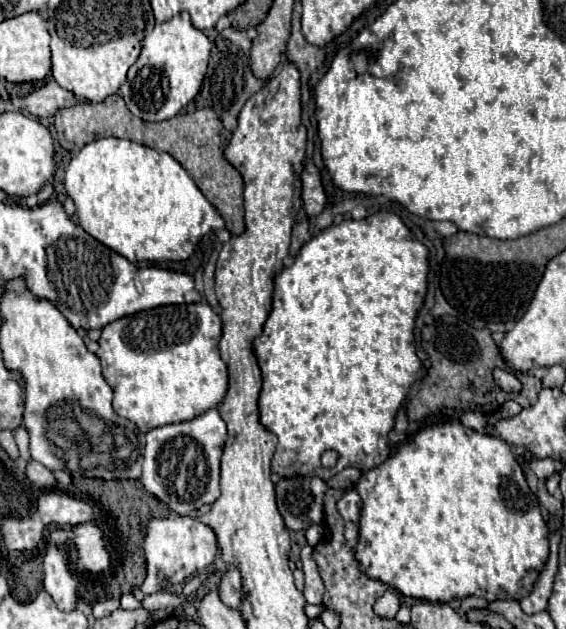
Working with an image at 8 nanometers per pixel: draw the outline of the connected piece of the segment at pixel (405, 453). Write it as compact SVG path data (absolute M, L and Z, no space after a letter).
M453 421L453 423L437 423L431 425L423 431L419 431L413 439L405 441L395 453L391 453L381 465L361 473L357 485L355 485L359 497L361 497L361 517L359 517L359 541L353 547L353 555L355 561L359 563L359 569L371 577L371 579L379 579L387 585L391 585L393 589L397 589L399 593L407 595L407 597L415 597L415 599L425 599L425 601L451 601L455 597L463 599L469 595L477 595L483 597L487 601L511 601L511 599L523 599L531 593L539 571L543 569L547 555L549 555L549 541L547 541L547 525L543 521L541 515L541 507L537 497L531 493L525 477L523 477L523 469L519 467L519 463L513 457L511 445L507 441L503 441L501 437L495 435L485 435L479 433L471 427L465 427L461 421Z

